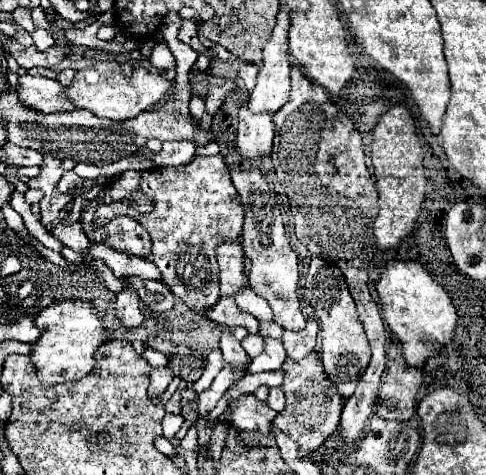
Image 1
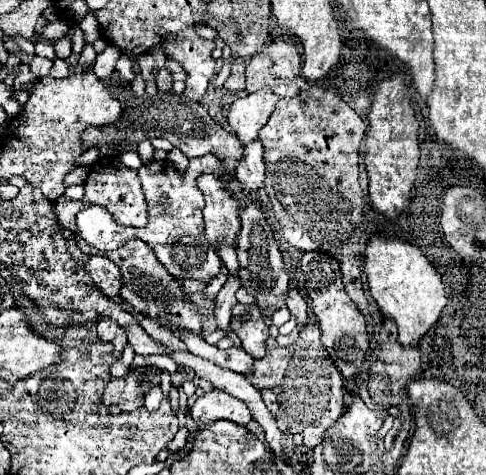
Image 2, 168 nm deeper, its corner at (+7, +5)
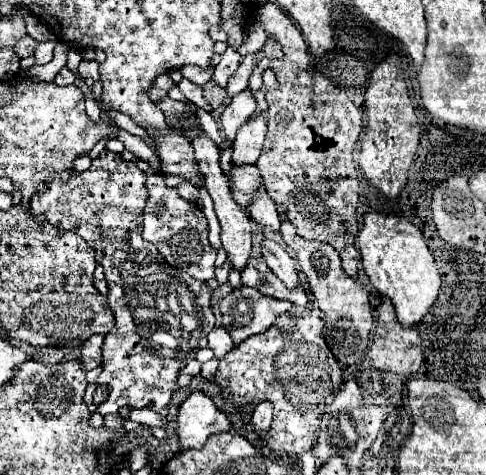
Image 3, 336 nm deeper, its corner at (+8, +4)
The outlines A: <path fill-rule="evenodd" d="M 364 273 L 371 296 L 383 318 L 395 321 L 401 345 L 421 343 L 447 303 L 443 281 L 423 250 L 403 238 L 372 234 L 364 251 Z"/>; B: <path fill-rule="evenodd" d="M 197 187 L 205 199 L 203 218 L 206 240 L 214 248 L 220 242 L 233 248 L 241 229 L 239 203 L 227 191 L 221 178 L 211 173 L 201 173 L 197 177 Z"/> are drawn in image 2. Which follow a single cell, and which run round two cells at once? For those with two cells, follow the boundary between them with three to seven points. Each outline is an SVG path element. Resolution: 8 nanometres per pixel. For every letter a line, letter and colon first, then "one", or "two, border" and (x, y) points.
A: one
B: one

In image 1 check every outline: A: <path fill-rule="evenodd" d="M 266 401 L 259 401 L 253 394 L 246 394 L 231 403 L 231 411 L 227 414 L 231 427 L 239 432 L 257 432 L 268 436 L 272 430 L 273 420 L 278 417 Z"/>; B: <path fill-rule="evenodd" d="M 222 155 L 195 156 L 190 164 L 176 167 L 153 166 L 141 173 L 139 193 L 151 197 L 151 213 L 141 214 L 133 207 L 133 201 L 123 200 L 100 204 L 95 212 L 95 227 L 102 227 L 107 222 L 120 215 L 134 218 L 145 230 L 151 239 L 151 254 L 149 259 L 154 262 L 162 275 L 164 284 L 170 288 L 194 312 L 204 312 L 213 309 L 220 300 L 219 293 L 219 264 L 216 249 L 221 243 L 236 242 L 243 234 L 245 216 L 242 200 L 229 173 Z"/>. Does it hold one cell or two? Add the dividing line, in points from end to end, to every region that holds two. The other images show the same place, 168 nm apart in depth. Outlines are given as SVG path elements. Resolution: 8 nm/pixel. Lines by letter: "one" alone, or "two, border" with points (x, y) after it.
A: one
B: one

